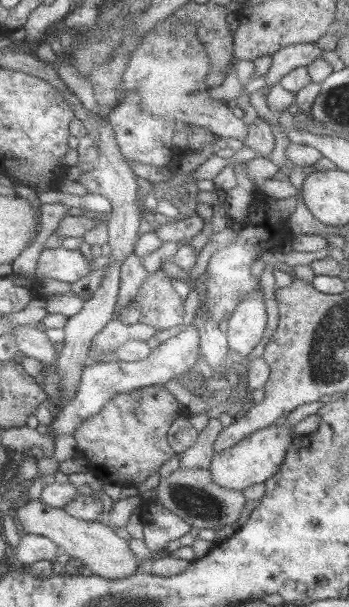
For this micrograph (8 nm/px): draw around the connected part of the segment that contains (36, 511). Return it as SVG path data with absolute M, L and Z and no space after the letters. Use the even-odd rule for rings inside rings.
M41 498L32 499L20 507L17 520L26 533L45 535L53 539L63 552L66 552L72 560L82 564L88 572L107 578L122 579L140 571L142 561L132 551L130 540L118 535L110 524L74 517L74 514L68 513L66 508L48 505Z

